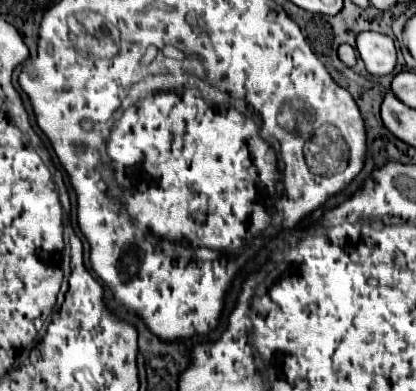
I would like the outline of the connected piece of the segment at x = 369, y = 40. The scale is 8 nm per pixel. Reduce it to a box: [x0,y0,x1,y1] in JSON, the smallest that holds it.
[357,32,397,76]

